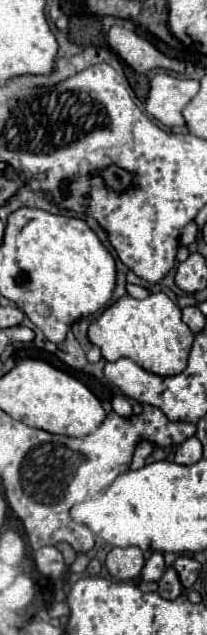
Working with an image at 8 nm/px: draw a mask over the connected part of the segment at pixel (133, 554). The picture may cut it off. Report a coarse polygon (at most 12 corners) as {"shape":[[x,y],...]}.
{"shape":[[136,546],[112,548],[106,568],[118,580],[138,578],[144,556]]}

